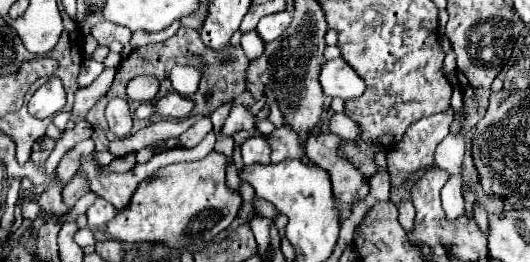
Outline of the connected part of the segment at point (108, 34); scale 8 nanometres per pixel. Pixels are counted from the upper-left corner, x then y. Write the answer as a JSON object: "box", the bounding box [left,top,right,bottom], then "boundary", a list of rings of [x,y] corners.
{"box":[90,21,132,57],"boundary":[[[98,21],[94,27],[90,27],[90,35],[100,43],[100,45],[110,45],[114,39],[122,43],[122,57],[128,57],[132,53],[130,47],[130,37],[132,31],[120,25],[114,25],[110,21]]]}

